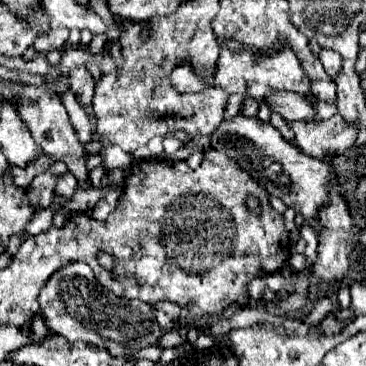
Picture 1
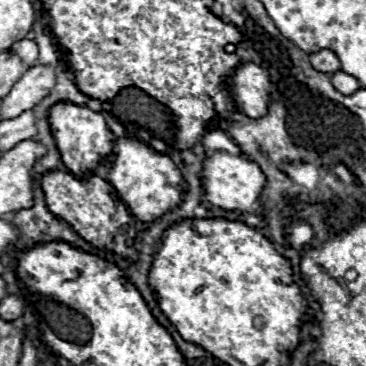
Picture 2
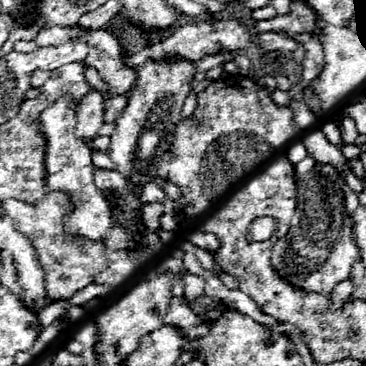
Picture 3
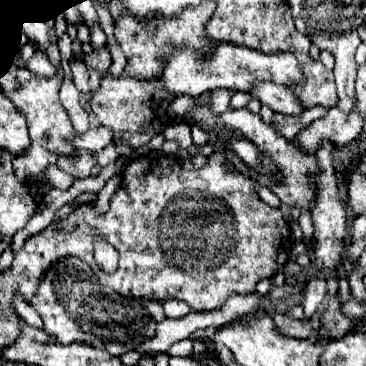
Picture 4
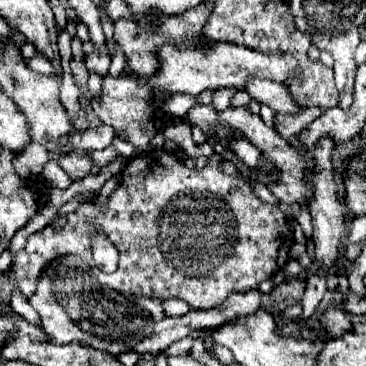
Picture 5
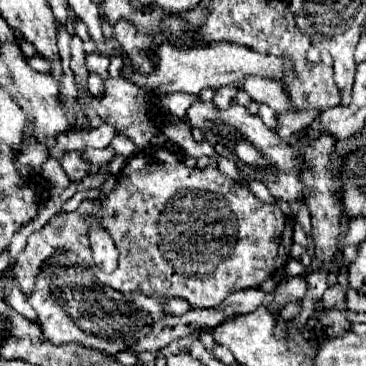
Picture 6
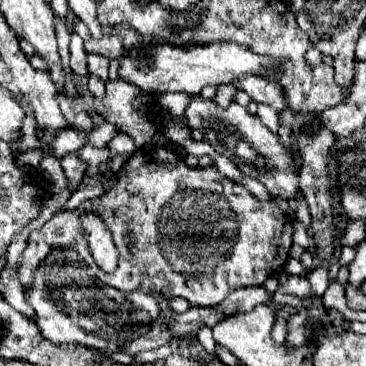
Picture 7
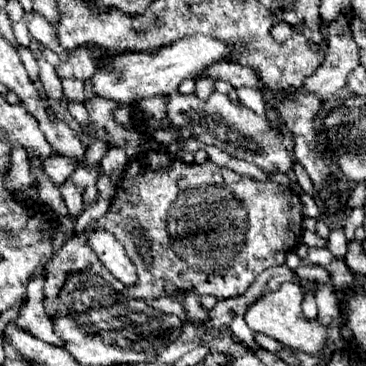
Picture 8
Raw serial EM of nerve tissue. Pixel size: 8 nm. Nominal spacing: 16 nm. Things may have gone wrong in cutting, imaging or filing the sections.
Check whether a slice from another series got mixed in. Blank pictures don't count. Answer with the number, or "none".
2

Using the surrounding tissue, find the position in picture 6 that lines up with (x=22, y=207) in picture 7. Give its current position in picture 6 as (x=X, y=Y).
(x=22, y=207)

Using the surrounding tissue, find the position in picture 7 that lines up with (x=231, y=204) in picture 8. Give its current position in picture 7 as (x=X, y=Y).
(x=225, y=215)

